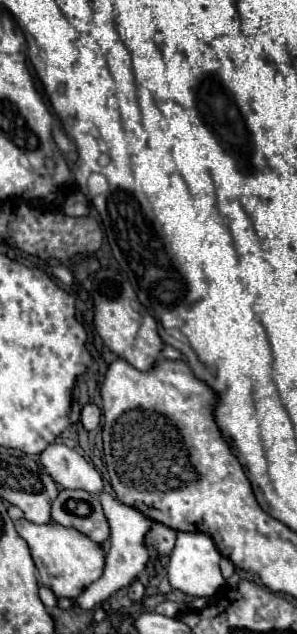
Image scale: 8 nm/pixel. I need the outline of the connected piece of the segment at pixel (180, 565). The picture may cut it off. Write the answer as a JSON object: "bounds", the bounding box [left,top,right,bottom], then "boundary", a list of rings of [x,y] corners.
{"bounds":[167,532,225,598],"boundary":[[[177,532],[177,544],[173,548],[173,554],[171,554],[171,560],[167,566],[169,584],[175,590],[181,590],[193,598],[215,596],[225,586],[225,578],[221,576],[221,570],[219,570],[219,560],[221,560],[221,554],[217,552],[213,540],[207,534]]]}

